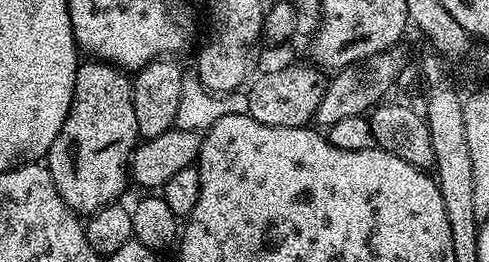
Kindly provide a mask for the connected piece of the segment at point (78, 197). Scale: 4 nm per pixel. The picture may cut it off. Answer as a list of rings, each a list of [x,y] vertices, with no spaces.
[[[84,60],[77,65],[76,79],[74,80],[74,96],[70,104],[70,112],[66,116],[66,120],[62,124],[62,132],[58,132],[58,136],[54,136],[54,144],[50,144],[46,155],[46,165],[50,176],[54,180],[54,184],[58,188],[58,192],[62,196],[62,200],[67,206],[76,211],[81,216],[87,216],[100,210],[104,206],[117,201],[121,196],[120,193],[124,190],[124,185],[129,185],[130,179],[128,176],[128,161],[132,158],[132,151],[138,145],[138,120],[134,120],[134,100],[132,99],[132,78],[119,66],[113,66],[111,62],[101,62],[99,60]]]

